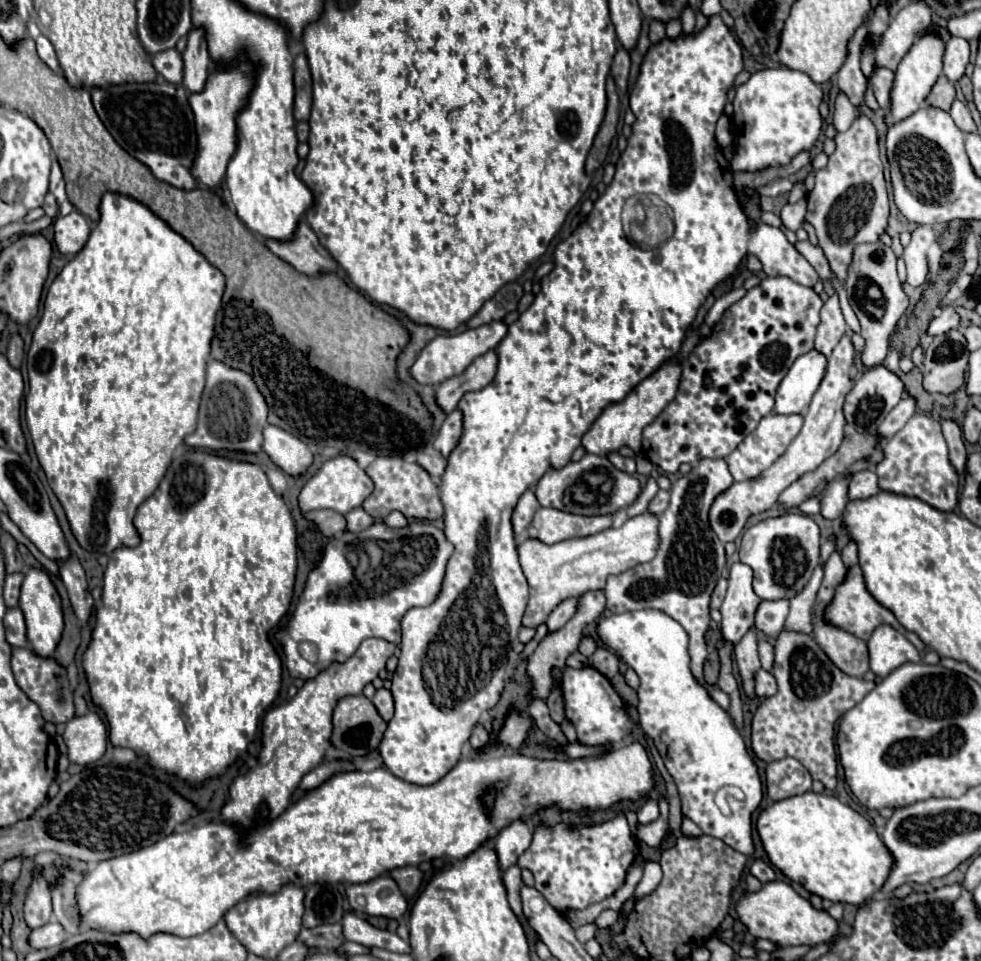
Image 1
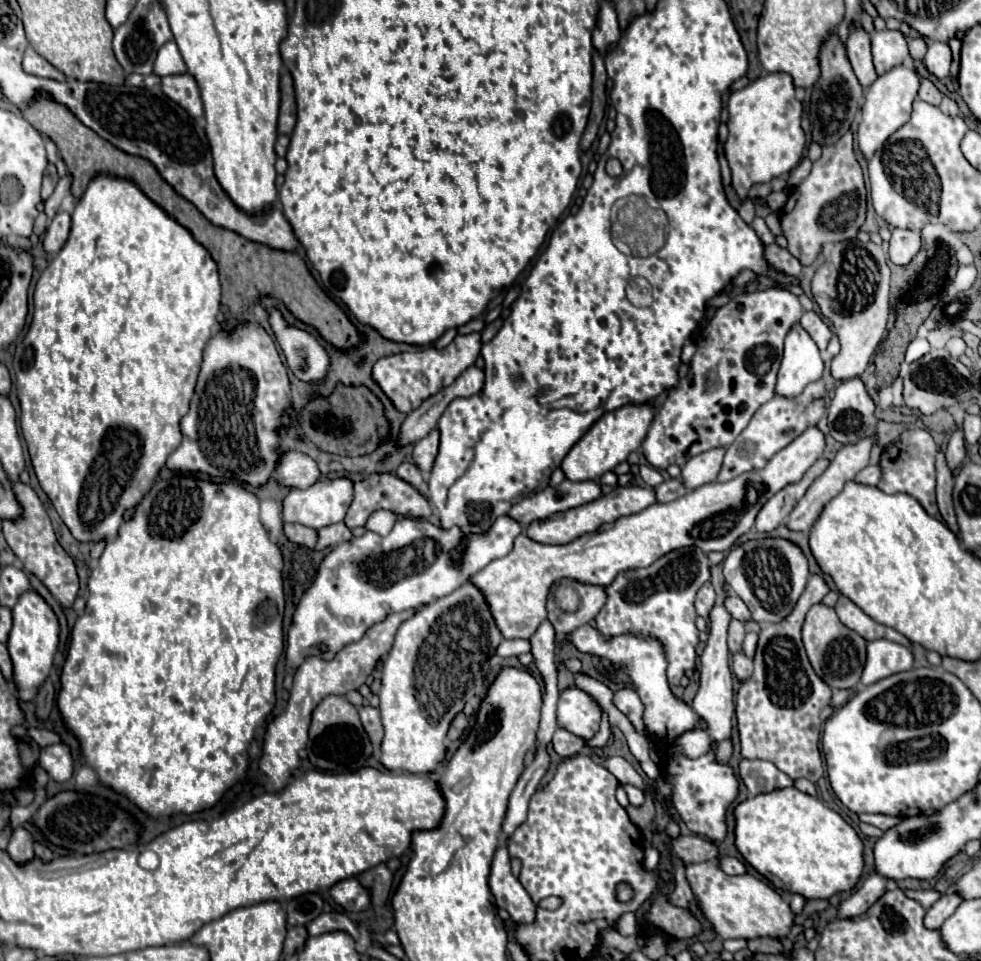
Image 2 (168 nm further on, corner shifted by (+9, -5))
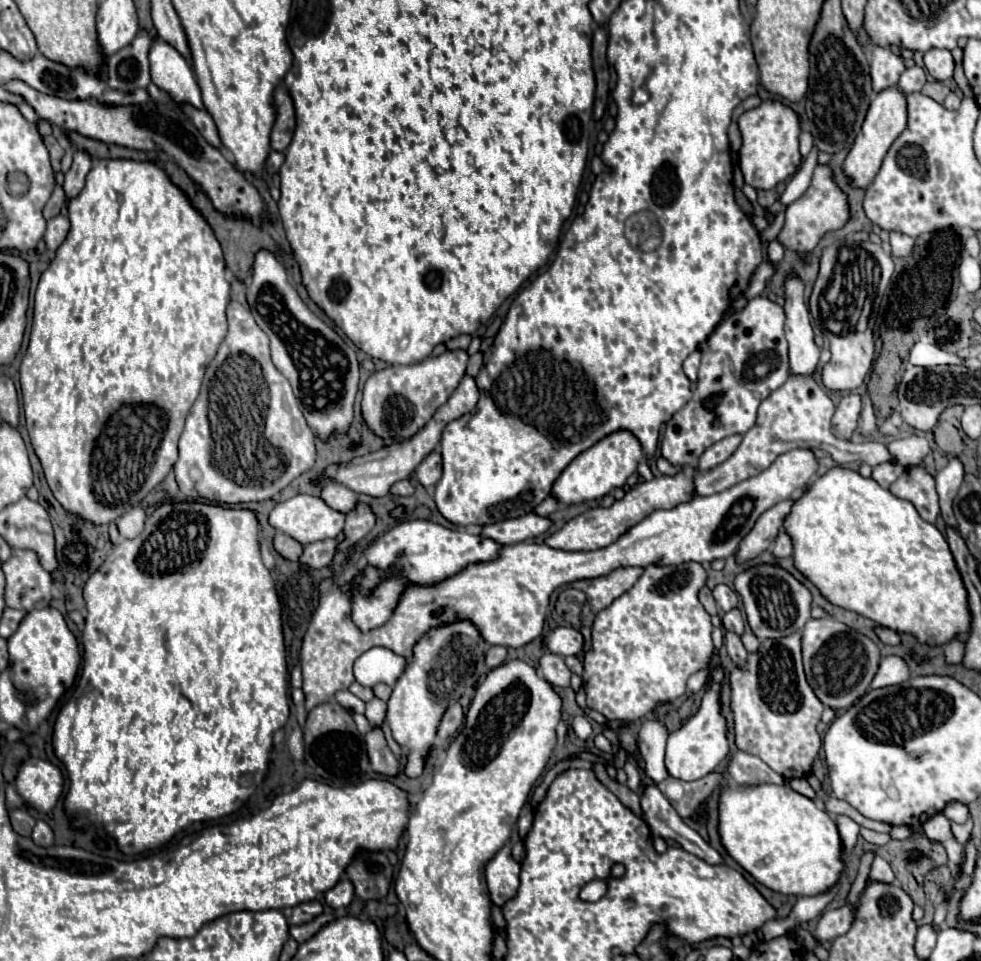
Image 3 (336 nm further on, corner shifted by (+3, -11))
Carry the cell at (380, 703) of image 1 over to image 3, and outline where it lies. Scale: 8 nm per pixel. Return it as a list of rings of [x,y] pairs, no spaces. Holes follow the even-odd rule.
[[[372,728],[366,734],[366,746],[368,746],[370,764],[376,772],[382,772],[382,774],[388,774],[388,776],[398,774],[398,770],[400,770],[398,758],[392,754],[382,728]]]

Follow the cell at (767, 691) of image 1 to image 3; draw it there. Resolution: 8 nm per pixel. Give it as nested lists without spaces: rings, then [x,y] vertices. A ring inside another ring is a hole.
[[[726,632],[724,642],[726,642],[728,656],[732,658],[732,662],[736,662],[736,664],[738,664],[738,668],[742,668],[742,664],[746,664],[746,660],[748,660],[748,652],[746,652],[746,648],[744,648],[742,640],[740,640],[736,634]]]

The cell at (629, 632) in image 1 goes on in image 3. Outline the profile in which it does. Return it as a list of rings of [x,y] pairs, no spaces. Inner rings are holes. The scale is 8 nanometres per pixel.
[[[558,626],[548,634],[544,644],[550,648],[550,652],[560,656],[578,656],[584,650],[584,636],[576,628]]]

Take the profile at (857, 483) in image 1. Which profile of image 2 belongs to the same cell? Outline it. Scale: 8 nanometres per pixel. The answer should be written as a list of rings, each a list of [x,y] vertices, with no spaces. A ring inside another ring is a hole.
[[[866,466],[860,474],[856,474],[856,482],[860,484],[868,484],[868,486],[876,486],[880,482],[880,476],[882,476],[882,470],[880,466]]]

